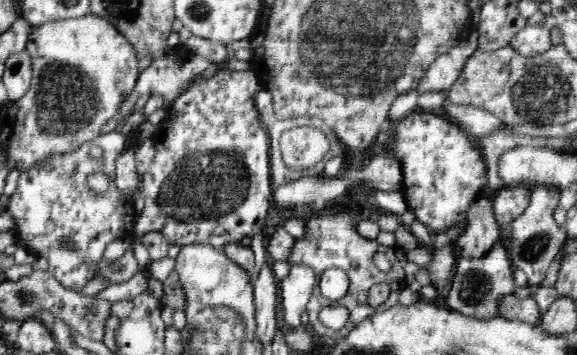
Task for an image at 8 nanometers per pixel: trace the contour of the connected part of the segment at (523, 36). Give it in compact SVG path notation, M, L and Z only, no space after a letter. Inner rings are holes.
M533 25L525 26L513 35L510 45L526 57L534 57L552 47L550 30L547 27Z

